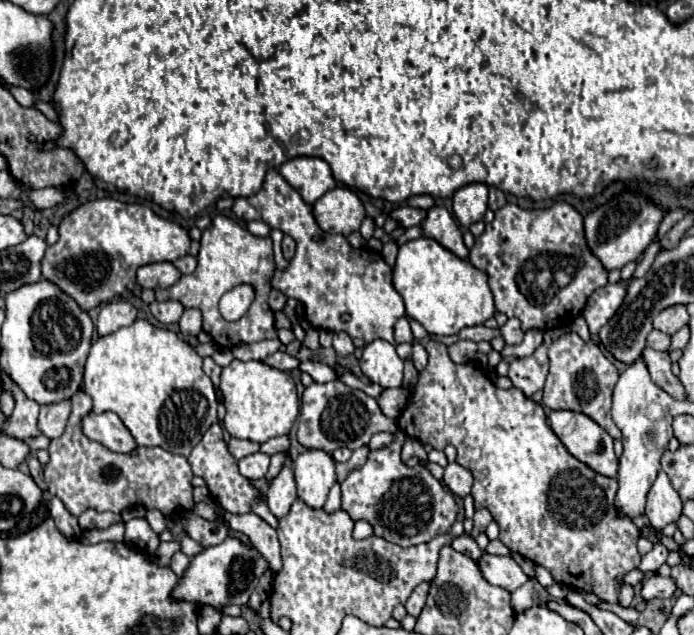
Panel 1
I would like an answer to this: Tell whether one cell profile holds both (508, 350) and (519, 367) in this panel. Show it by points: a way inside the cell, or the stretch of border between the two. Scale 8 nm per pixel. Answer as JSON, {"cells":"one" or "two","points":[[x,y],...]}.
{"cells":"two","points":[[513,358],[527,358],[528,356],[531,356],[534,353],[534,350],[536,350],[538,346],[542,345],[543,335],[545,331]]}

